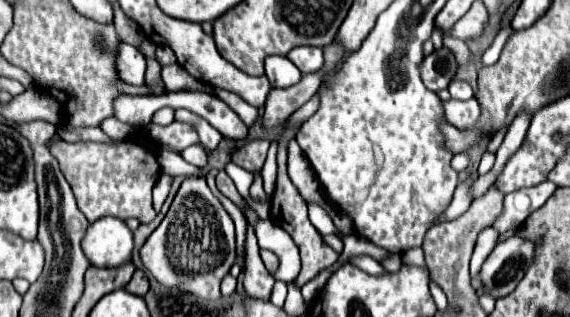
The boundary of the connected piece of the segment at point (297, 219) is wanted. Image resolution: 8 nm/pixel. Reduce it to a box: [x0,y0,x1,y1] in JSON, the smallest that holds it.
[270,139,338,287]

